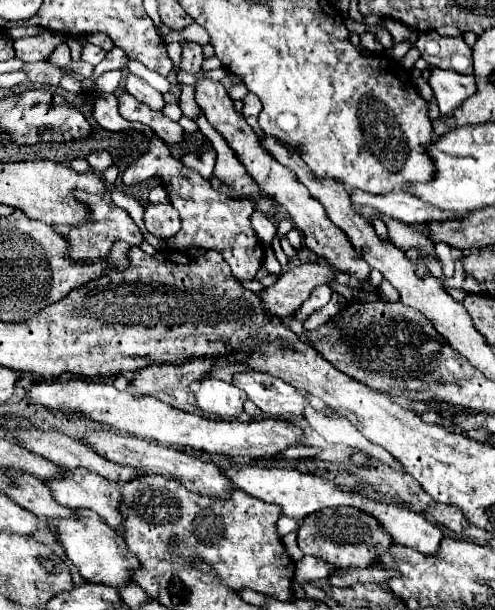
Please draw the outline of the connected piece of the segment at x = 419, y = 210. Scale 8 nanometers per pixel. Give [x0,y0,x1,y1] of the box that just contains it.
[352,190,460,226]

